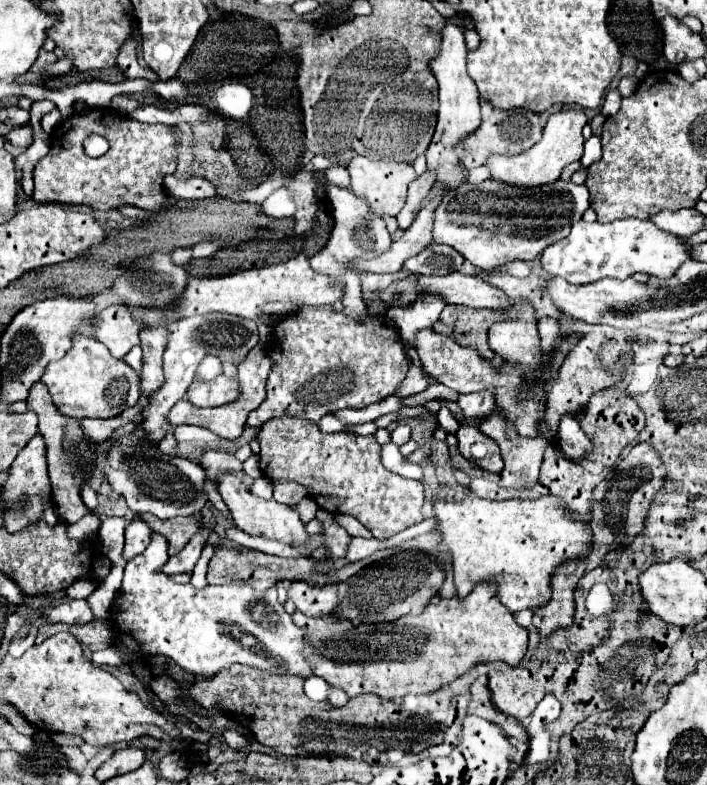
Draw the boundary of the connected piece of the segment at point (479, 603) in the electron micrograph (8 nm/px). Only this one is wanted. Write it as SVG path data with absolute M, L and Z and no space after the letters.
M479 584L467 598L435 598L423 614L403 616L395 622L385 622L381 626L359 626L355 628L347 620L335 618L307 618L301 612L293 612L293 622L307 632L309 648L307 658L313 666L313 674L321 676L329 686L343 688L347 696L359 696L373 692L387 700L399 700L407 694L431 694L439 688L451 684L459 676L467 674L473 666L483 662L501 660L509 666L517 666L527 652L527 630L519 626L513 618L513 612L507 610L499 598L495 584Z

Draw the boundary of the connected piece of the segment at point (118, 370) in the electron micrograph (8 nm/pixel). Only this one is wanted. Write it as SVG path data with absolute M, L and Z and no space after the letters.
M73 334L73 348L57 362L51 362L47 366L47 372L43 374L43 384L49 388L49 394L53 396L55 406L61 414L71 418L115 418L123 410L135 406L139 402L139 376L133 368L129 368L123 360L117 360L111 356L107 346L99 344L95 338L89 338L85 334Z

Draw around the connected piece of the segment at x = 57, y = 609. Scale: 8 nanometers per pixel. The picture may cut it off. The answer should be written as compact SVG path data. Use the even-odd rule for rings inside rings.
M71 600L71 602L49 608L45 618L55 618L55 622L63 622L63 624L85 624L93 618L87 612L91 610L85 600Z

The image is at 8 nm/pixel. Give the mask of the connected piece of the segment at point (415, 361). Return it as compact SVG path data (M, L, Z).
M405 346L405 354L407 354L409 372L407 372L407 378L405 378L405 380L399 384L399 388L395 390L395 396L399 396L399 398L419 394L419 392L423 392L423 390L429 386L429 384L427 384L427 378L423 376L421 362L419 362L419 356L417 356L415 348Z

